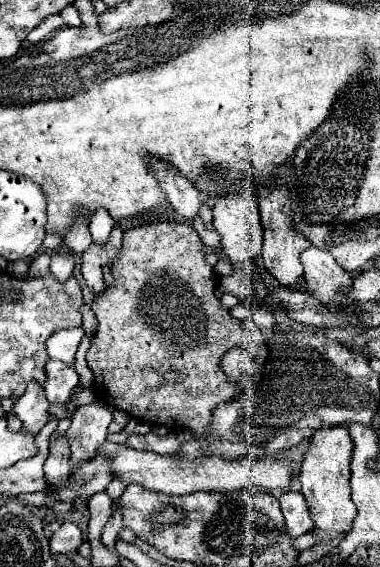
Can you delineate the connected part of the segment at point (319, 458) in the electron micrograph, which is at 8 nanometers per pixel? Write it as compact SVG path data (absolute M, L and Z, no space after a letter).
M331 425L331 427L319 429L311 437L307 451L303 453L299 481L301 481L301 493L305 495L311 517L315 521L313 533L317 535L317 543L335 539L347 533L353 525L357 509L355 509L355 503L351 501L351 489L349 489L351 449L353 445L351 445L351 435L347 433L347 427Z

